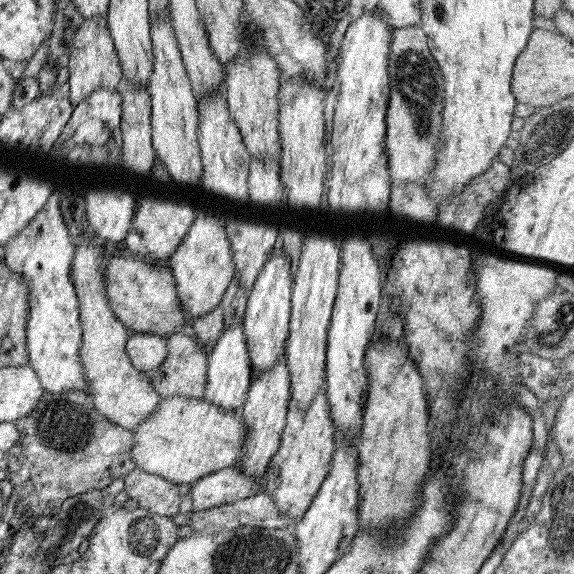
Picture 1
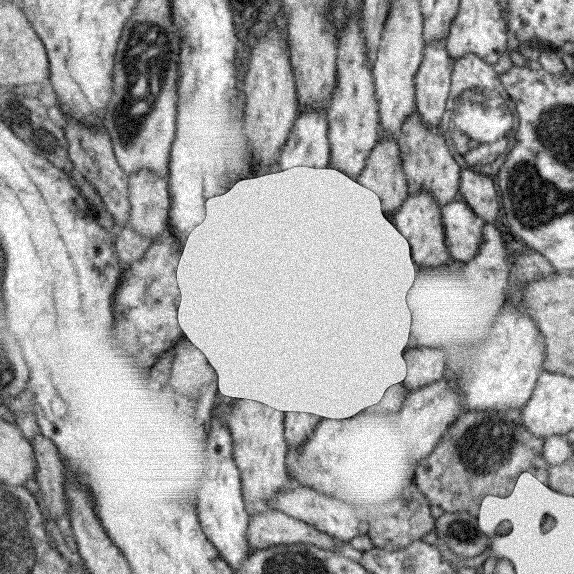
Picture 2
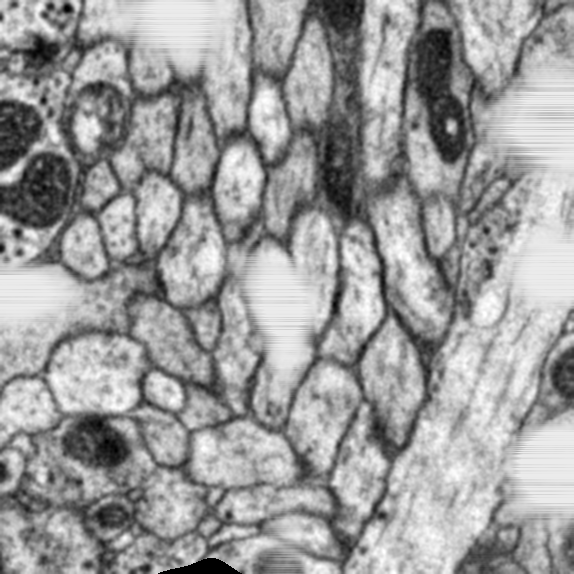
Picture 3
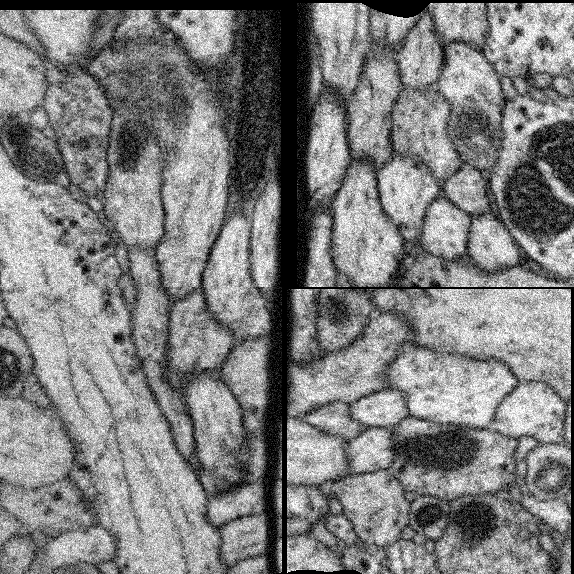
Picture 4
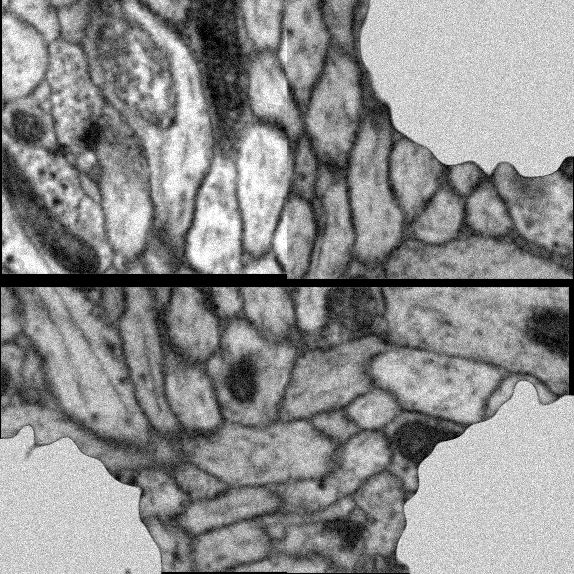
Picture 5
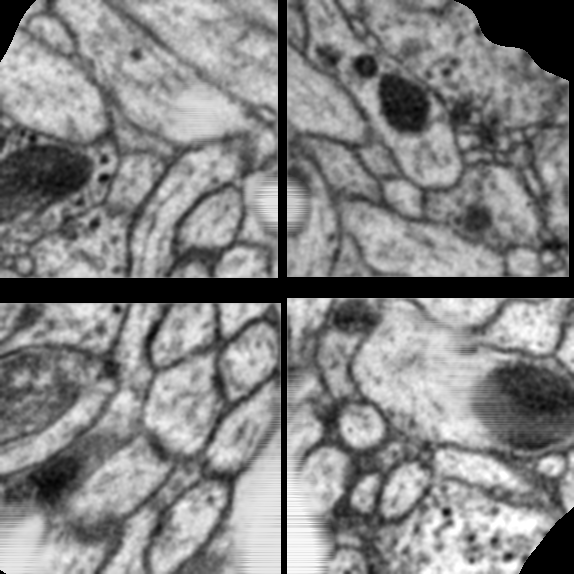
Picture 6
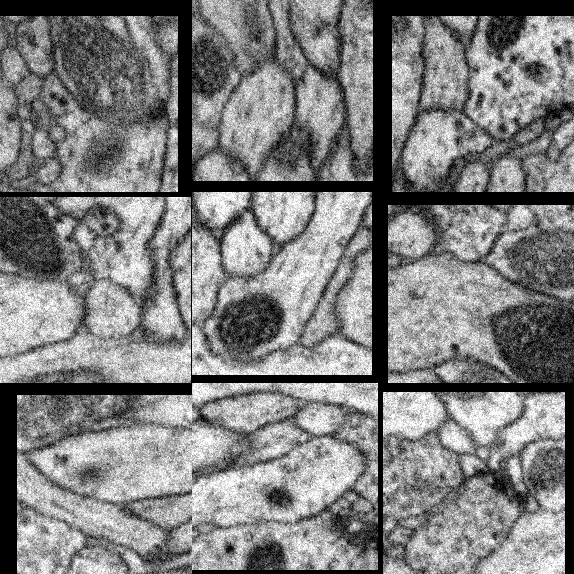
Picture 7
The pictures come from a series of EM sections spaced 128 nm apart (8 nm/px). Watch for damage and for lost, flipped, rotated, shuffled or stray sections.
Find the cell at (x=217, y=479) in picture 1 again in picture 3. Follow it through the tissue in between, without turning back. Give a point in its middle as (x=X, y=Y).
(x=251, y=506)

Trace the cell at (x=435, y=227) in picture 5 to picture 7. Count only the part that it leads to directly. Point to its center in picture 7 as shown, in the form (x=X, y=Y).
(x=410, y=235)

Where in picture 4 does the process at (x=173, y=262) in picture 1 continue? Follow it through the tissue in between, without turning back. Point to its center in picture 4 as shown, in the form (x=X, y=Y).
(x=367, y=244)

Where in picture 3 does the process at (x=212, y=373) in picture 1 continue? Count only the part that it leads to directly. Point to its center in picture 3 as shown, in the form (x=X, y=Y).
(x=239, y=347)

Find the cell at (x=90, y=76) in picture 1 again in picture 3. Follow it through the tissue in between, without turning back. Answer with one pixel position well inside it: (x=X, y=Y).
(x=108, y=9)

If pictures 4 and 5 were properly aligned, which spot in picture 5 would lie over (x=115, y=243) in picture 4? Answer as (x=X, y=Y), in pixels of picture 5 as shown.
(x=107, y=214)

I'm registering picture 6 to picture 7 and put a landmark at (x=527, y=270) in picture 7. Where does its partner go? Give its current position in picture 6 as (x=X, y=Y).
(x=464, y=454)

